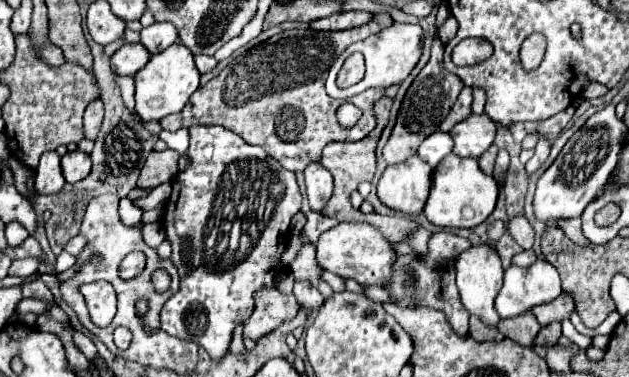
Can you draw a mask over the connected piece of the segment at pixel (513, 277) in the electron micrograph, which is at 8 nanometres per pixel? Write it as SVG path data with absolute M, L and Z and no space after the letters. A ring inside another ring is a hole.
M537 260L529 268L509 266L505 270L505 284L495 298L495 308L501 318L513 318L555 300L561 292L559 272L547 260Z

